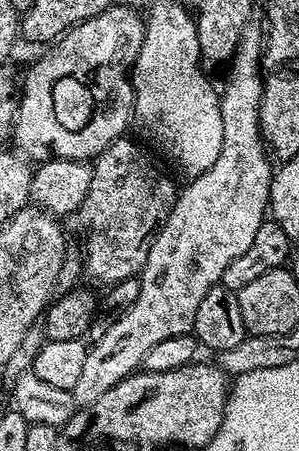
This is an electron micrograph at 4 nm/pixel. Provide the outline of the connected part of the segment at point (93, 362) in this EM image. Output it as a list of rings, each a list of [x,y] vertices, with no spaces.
[[[255,26],[248,27],[237,50],[231,55],[225,68],[227,81],[224,82],[223,88],[221,84],[219,98],[223,131],[221,154],[217,154],[217,162],[213,162],[209,170],[202,172],[195,180],[186,181],[176,195],[170,214],[151,241],[149,258],[138,277],[141,294],[137,294],[137,302],[133,302],[133,306],[129,306],[125,314],[117,317],[113,326],[105,330],[100,340],[94,341],[88,347],[85,367],[81,369],[77,386],[73,389],[76,405],[95,404],[97,398],[105,394],[105,390],[117,386],[117,382],[136,371],[142,365],[145,354],[149,354],[149,349],[157,346],[157,342],[165,342],[165,338],[188,335],[194,329],[197,306],[201,306],[201,298],[205,298],[205,294],[209,294],[209,290],[222,281],[225,266],[229,266],[233,258],[245,254],[245,250],[249,250],[249,245],[253,243],[257,230],[261,230],[269,212],[273,175],[273,160],[263,134],[259,131],[259,103],[263,97],[264,82],[264,77],[259,76],[259,68],[261,69],[264,43],[260,29],[258,32]]]

